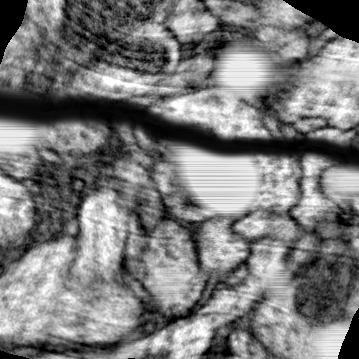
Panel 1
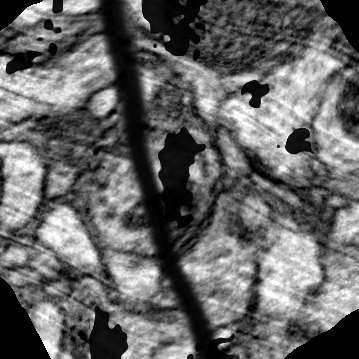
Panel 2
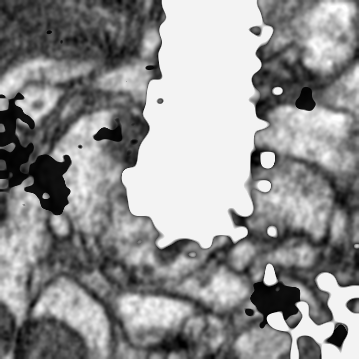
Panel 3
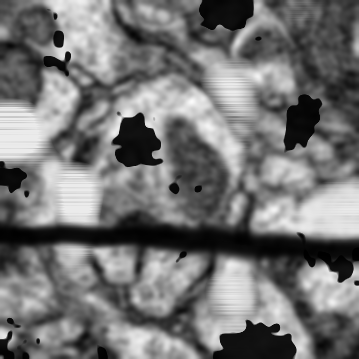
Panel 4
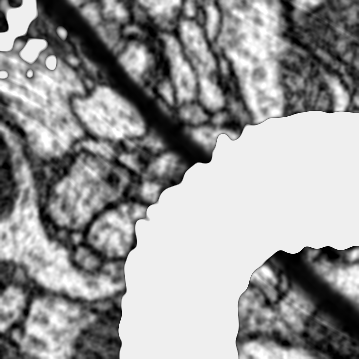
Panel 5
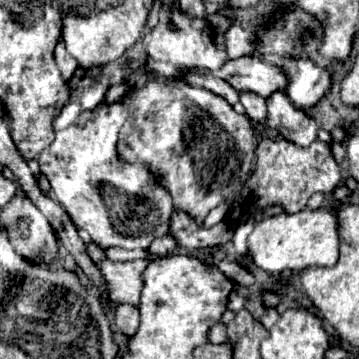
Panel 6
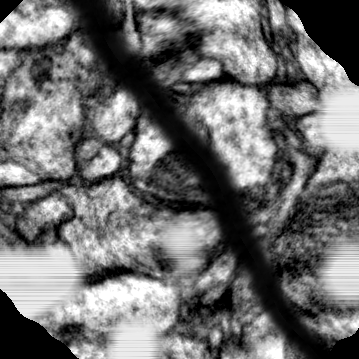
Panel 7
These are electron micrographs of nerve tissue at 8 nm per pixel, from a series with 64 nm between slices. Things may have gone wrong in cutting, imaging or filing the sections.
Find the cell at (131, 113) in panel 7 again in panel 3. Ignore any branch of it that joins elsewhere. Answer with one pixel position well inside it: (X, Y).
(222, 292)

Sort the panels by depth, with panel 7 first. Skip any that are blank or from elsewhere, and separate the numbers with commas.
7, 2, 3, 6, 4, 1, 5

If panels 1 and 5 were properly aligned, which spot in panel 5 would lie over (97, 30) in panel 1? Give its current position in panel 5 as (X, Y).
(317, 48)

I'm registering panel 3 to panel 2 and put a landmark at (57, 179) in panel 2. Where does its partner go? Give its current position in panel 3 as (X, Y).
(95, 285)

